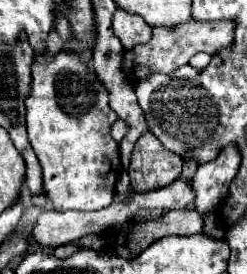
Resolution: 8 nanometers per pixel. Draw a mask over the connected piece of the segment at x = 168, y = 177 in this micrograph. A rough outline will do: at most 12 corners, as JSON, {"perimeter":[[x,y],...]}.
{"perimeter":[[152,132],[134,146],[132,190],[150,192],[180,176],[182,156]]}

